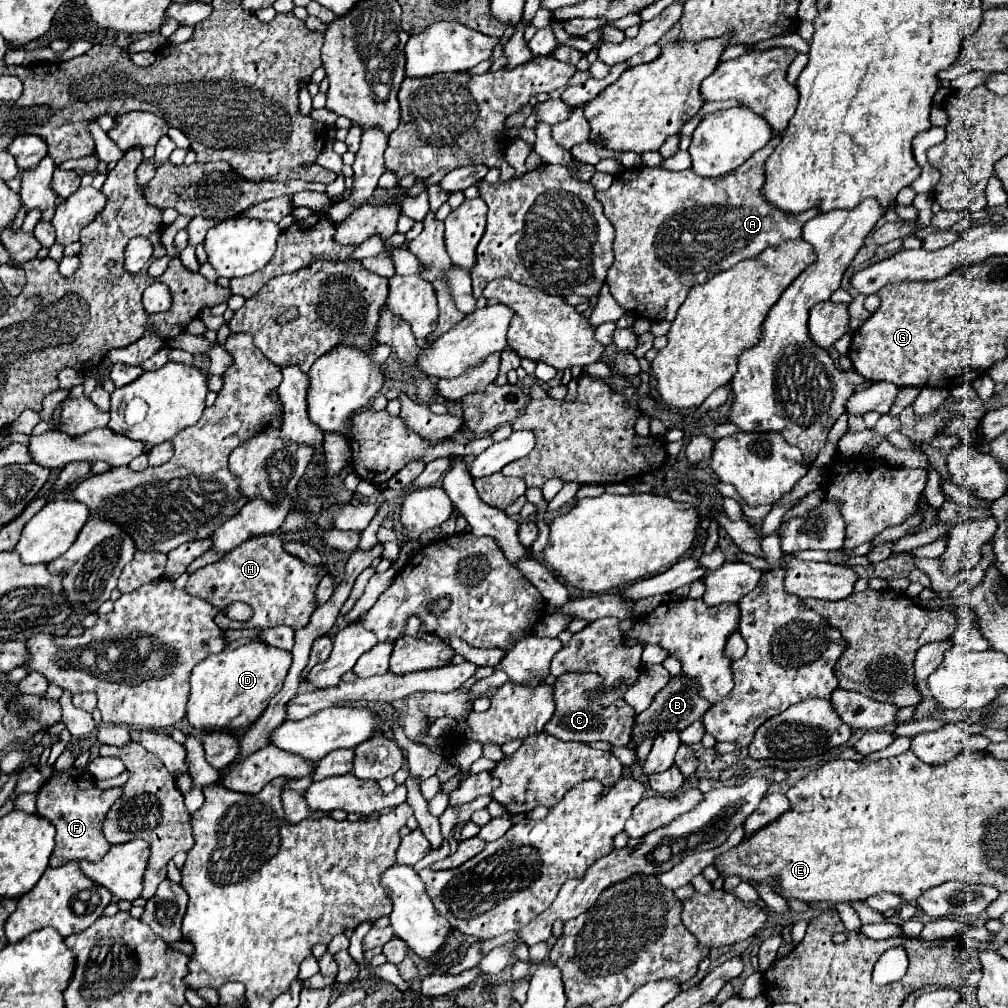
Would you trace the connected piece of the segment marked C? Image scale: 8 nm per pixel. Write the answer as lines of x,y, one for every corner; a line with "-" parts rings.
564,673
554,683
554,701
556,701
556,713
550,723
546,723
544,731
566,741
606,741
610,745
628,745
630,743
630,731
634,725
634,709
624,701
618,699
612,705
604,707
600,705
592,695
600,693
604,689
602,677
598,673

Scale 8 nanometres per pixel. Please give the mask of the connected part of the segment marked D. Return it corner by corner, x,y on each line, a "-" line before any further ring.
238,639
226,645
222,653
208,655
198,663
190,677
190,699
186,719
194,729
226,731
250,727
268,707
270,699
282,689
290,669
290,653
278,651
268,643

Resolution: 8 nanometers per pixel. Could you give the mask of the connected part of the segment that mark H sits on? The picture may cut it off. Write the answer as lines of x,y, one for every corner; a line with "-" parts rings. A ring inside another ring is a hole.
272,533
244,541
218,563
194,571
188,579
188,593
218,609
224,609
234,601
244,601
254,609
254,617
248,623
232,621
226,615
216,615
216,623
222,631
244,627
268,629
278,625
288,625
296,631
306,627
310,621
310,615
316,609
316,587
324,575
324,565
308,565
286,553
280,535

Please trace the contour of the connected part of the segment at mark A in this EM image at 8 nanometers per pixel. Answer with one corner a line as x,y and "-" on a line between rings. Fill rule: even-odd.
774,131
774,133
772,133
772,139
770,139
770,143
768,143
766,147
762,147
760,151
756,151
746,163
742,163
742,167
738,167
738,169
734,169
734,171
722,175
720,179
698,177
692,169
686,169
686,171
668,171
668,169
662,169
662,167
652,169
652,167
644,167
644,165
642,165
642,167
634,167
634,169
626,169
626,171
622,171
622,173
618,173
618,175
614,177
614,183
610,185
608,191
596,191
596,199
604,205
604,215
612,221
612,225
614,225
614,229
616,229
616,239
614,239
614,255
616,255
616,259
614,259
612,267
608,269
606,281
608,281
608,285
610,285
612,297
618,301
618,305
620,305
622,309
626,309
626,311
630,311
630,313
644,313
644,311
648,309
648,319
650,319
650,321
660,321
660,319
672,321
672,319
676,317
680,305
684,303
688,291
690,291
694,285
706,283
706,281
708,281
710,277
714,277
716,273
730,269
732,265
736,265
736,263
742,261
742,259
756,257
758,253
762,253
762,251
764,251
766,247
770,247
770,245
780,245
780,243
784,243
784,241
788,241
788,239
800,239
800,235
802,235
802,225
804,225
806,221
810,221
812,217
816,217
820,211
818,211
818,209
810,209
810,211
804,211
804,213
798,213
798,215
790,215
790,213
786,213
786,211
776,209
774,205
770,205
770,203
762,197
762,187
764,187
764,181
766,181
766,179
764,179
764,177
766,177
766,175
764,175
764,163
766,163
766,159
768,159
768,155
774,151
774,147
780,143
780,139
782,139
782,133

